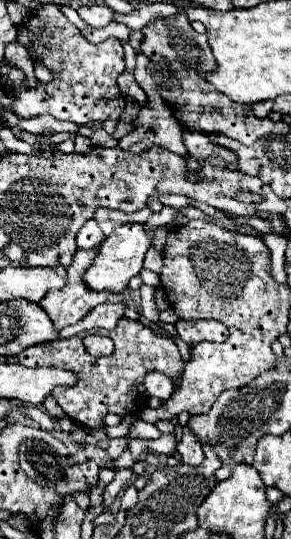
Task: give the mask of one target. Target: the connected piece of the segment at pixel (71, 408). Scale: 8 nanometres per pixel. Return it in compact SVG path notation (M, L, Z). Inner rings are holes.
M120 318L118 326L112 330L112 340L114 340L114 354L108 358L92 358L86 350L84 350L84 340L86 332L80 332L72 338L66 340L54 340L54 342L46 342L46 346L42 346L42 350L24 350L18 354L20 364L24 366L54 366L54 368L64 368L64 370L72 370L78 378L78 382L73 386L58 386L51 395L54 397L58 406L80 426L84 428L100 428L104 426L104 416L108 412L114 414L140 414L146 406L148 406L148 392L144 388L144 376L148 372L162 372L166 374L172 382L180 382L182 372L184 372L184 360L180 356L178 346L174 344L172 338L164 338L158 336L154 330L150 330L148 326L140 324L138 320L128 320L128 318Z

